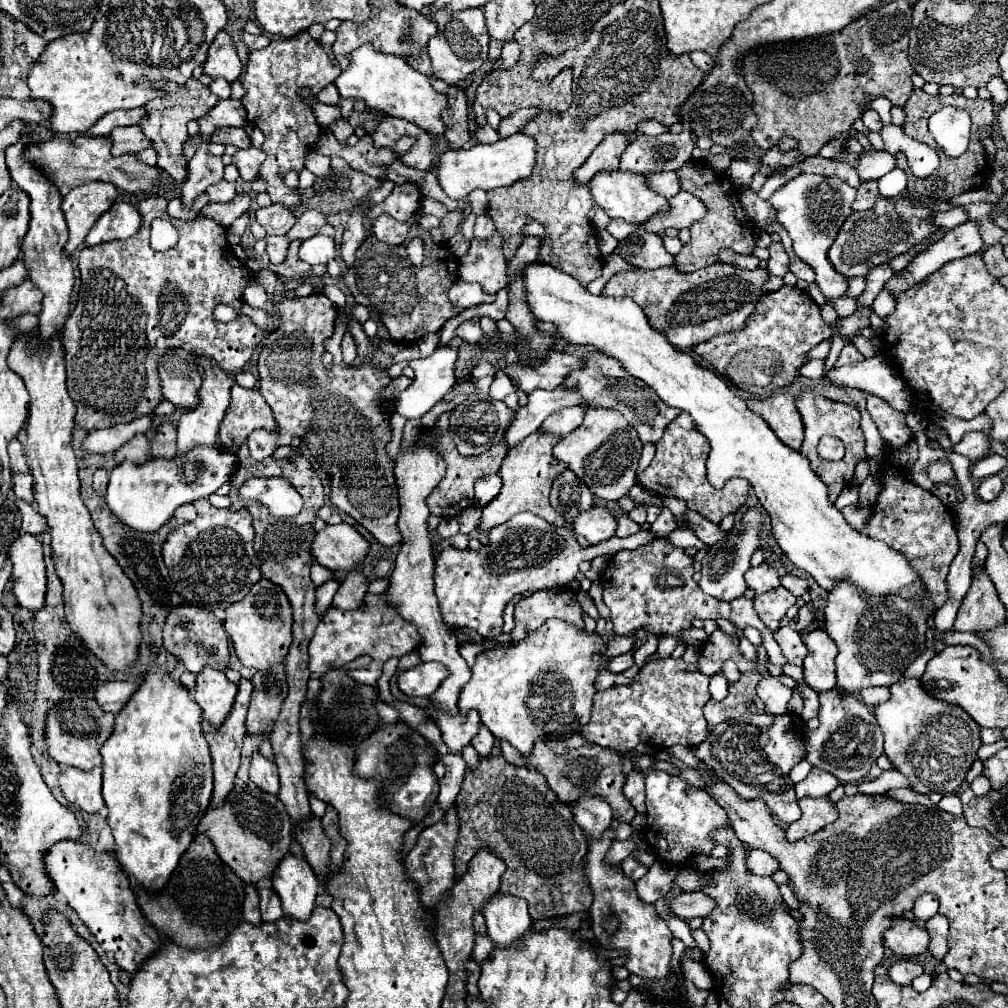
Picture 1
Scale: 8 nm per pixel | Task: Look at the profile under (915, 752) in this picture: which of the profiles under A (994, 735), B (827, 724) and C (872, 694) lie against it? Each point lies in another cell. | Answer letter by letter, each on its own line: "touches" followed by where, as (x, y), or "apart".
A: touches (979, 736)
B: touches (880, 730)
C: touches (887, 700)

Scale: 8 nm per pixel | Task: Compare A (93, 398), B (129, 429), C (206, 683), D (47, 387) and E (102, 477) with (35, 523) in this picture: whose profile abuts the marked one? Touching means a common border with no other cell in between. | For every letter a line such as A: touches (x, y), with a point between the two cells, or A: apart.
A: apart
B: apart
C: apart
D: touches (42, 516)
E: apart

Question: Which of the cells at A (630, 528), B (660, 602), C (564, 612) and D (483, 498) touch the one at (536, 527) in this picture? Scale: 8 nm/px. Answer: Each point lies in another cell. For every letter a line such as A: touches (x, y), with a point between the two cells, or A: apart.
A: touches (628, 535)
B: touches (634, 548)
C: touches (549, 588)
D: apart

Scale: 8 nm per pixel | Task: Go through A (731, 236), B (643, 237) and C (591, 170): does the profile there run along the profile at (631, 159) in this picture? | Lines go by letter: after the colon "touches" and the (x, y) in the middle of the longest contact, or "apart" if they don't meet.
A: touches (684, 165)
B: apart
C: touches (621, 155)

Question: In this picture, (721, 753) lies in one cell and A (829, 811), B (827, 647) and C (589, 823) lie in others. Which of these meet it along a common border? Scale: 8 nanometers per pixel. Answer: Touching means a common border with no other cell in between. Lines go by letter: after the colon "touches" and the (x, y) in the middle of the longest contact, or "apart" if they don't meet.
A: touches (800, 810)
B: apart
C: apart

